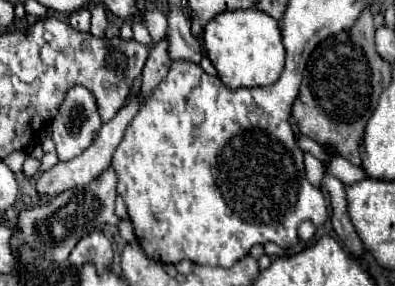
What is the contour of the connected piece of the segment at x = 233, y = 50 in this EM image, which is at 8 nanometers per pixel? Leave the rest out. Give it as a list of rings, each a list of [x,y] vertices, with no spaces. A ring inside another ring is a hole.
[[[257,7],[215,15],[203,31],[203,45],[207,57],[217,67],[221,81],[229,87],[265,87],[275,83],[283,71],[285,47],[281,25]]]

